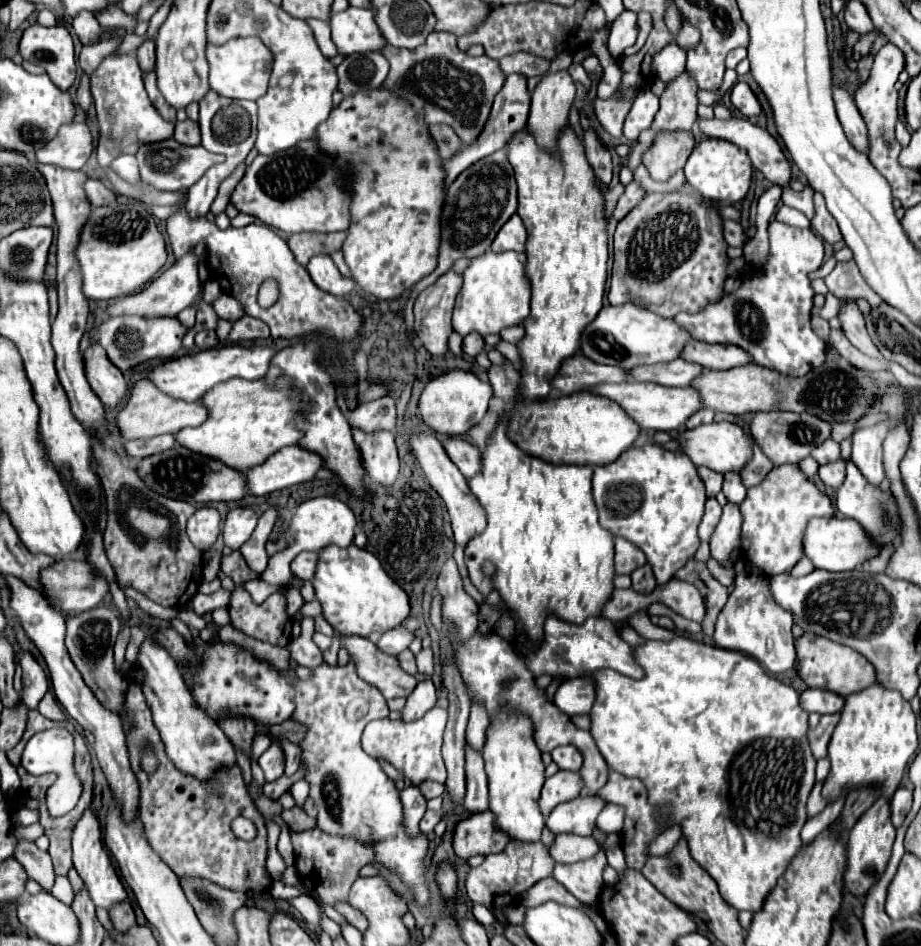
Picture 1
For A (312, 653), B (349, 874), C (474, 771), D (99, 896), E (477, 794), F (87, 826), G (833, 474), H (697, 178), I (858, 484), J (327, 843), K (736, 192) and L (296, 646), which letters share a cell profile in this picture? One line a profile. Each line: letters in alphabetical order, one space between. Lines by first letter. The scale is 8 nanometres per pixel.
A L
B J
C E
D F
G
H K
I

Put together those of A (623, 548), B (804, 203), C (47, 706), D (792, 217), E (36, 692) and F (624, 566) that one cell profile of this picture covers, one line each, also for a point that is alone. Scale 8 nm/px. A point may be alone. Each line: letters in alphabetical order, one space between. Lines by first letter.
A F
B
C
D
E

